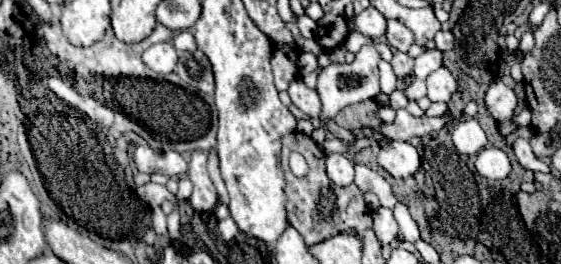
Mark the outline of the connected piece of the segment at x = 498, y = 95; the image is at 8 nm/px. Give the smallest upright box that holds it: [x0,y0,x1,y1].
[485,78,517,123]

